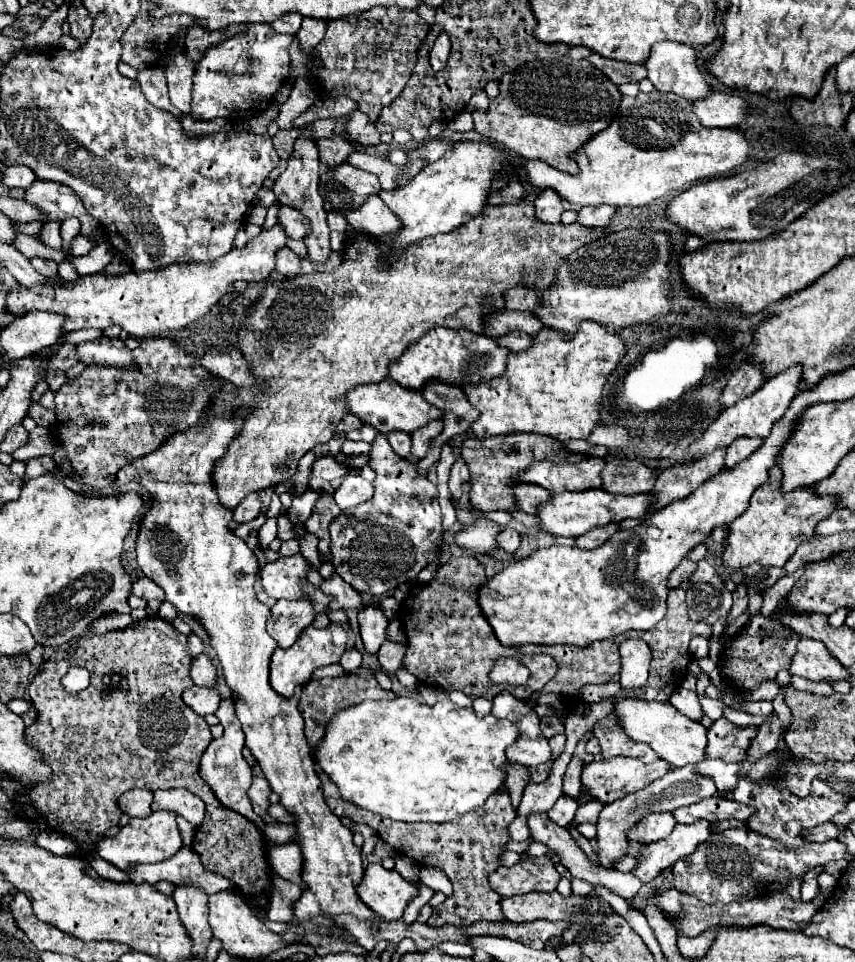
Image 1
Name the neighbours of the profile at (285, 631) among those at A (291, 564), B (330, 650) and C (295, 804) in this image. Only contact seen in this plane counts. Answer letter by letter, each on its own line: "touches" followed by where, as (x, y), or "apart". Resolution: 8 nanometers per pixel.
A: touches (290, 599)
B: touches (296, 640)
C: touches (269, 632)

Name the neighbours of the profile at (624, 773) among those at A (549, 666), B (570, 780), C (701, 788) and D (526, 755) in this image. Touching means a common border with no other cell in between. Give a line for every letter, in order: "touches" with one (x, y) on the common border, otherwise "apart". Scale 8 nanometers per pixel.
A: apart
B: touches (580, 776)
C: touches (639, 789)
D: apart

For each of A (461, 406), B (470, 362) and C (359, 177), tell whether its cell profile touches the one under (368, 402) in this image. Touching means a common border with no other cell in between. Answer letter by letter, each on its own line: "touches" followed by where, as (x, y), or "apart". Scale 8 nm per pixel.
A: touches (431, 404)
B: touches (402, 386)
C: apart

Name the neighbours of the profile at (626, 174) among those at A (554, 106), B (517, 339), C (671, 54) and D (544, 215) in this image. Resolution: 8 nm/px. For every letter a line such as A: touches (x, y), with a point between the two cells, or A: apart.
A: touches (577, 149)
B: apart
C: touches (673, 94)
D: touches (555, 194)

